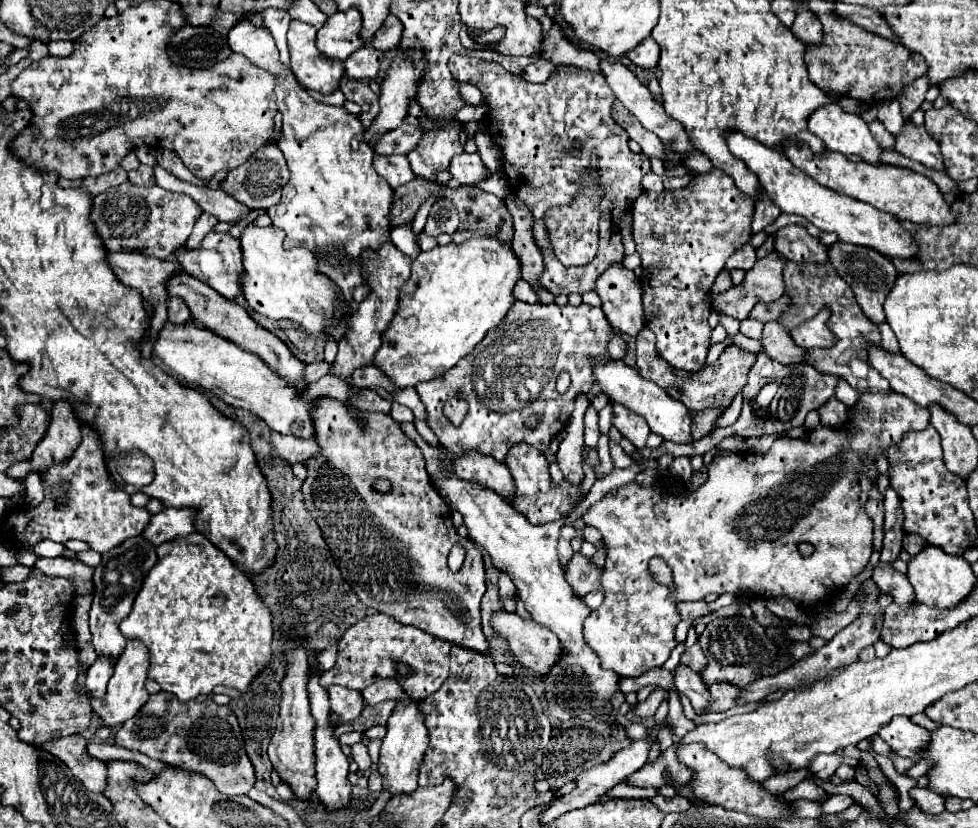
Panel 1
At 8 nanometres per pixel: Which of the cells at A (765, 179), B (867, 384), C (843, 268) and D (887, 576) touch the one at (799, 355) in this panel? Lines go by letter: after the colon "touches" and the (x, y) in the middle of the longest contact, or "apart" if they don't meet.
A: apart
B: touches (784, 325)
C: apart
D: apart

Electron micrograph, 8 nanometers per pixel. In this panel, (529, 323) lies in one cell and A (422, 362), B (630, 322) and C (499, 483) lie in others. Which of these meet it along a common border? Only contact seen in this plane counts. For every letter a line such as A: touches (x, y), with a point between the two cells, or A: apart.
A: touches (471, 350)
B: touches (607, 320)
C: touches (479, 453)

